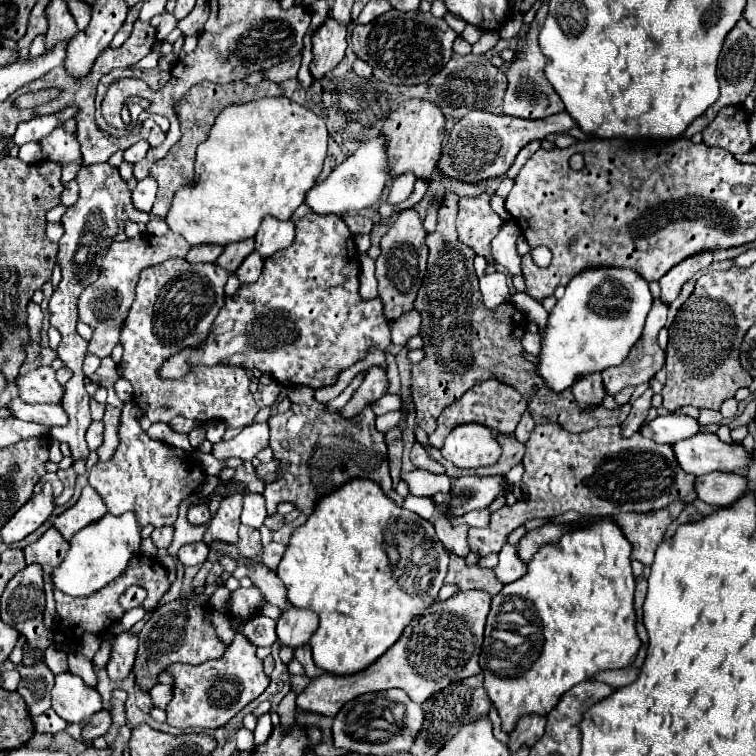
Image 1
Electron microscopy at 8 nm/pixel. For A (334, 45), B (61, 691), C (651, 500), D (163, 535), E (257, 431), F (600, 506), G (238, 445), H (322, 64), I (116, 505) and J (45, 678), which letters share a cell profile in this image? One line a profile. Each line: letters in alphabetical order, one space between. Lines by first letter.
A H
B
C F
D
E G
I
J

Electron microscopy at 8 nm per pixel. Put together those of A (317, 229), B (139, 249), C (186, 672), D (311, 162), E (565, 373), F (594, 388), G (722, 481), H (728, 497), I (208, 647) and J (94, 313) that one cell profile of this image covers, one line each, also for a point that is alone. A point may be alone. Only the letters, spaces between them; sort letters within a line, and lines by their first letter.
A
B J
C
D
E
F
G H
I

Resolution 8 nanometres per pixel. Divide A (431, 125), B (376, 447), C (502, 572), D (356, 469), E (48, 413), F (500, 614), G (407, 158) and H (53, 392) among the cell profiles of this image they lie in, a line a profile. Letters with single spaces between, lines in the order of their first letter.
A G
B D
C
E
F
H

